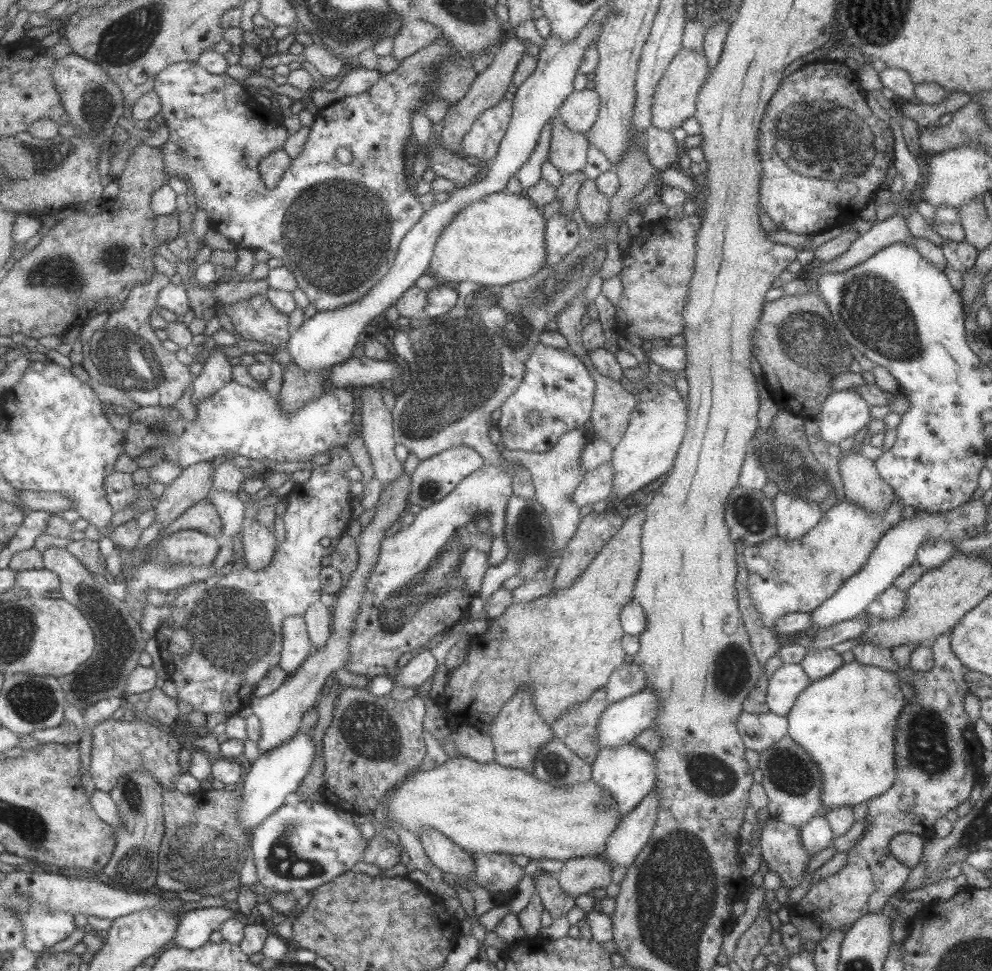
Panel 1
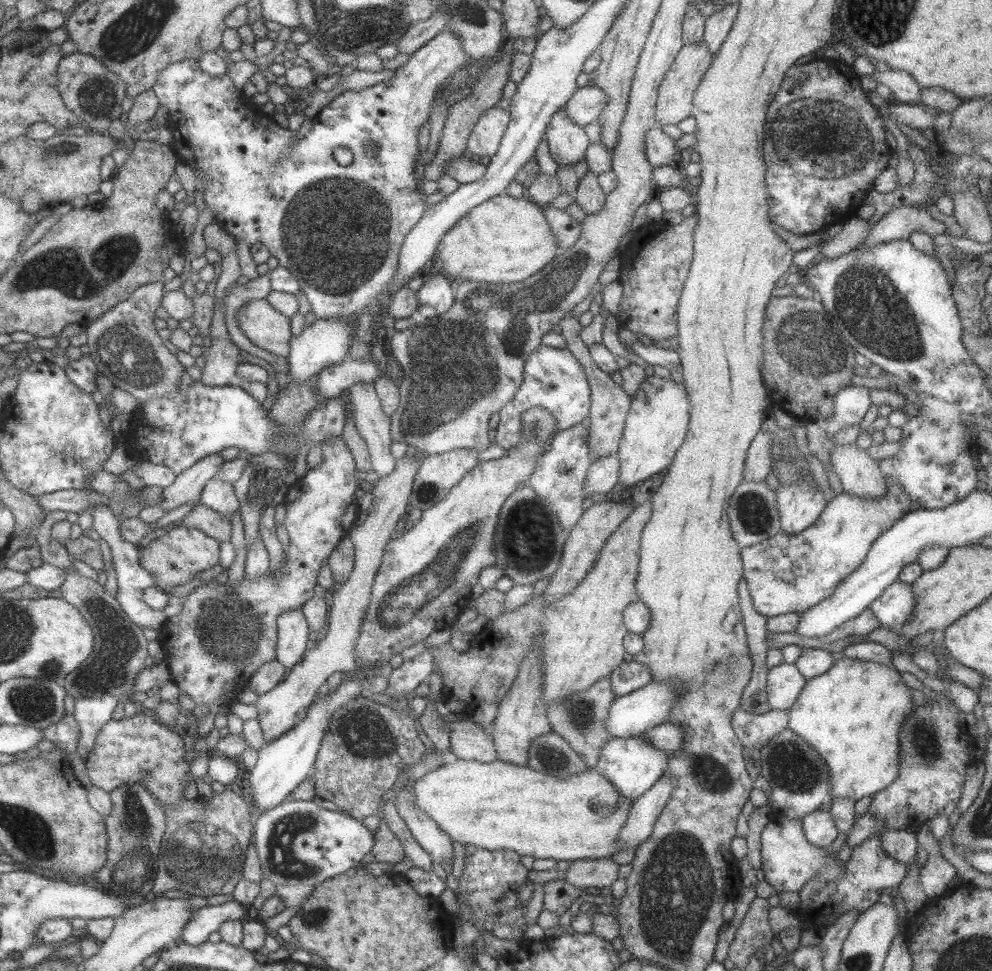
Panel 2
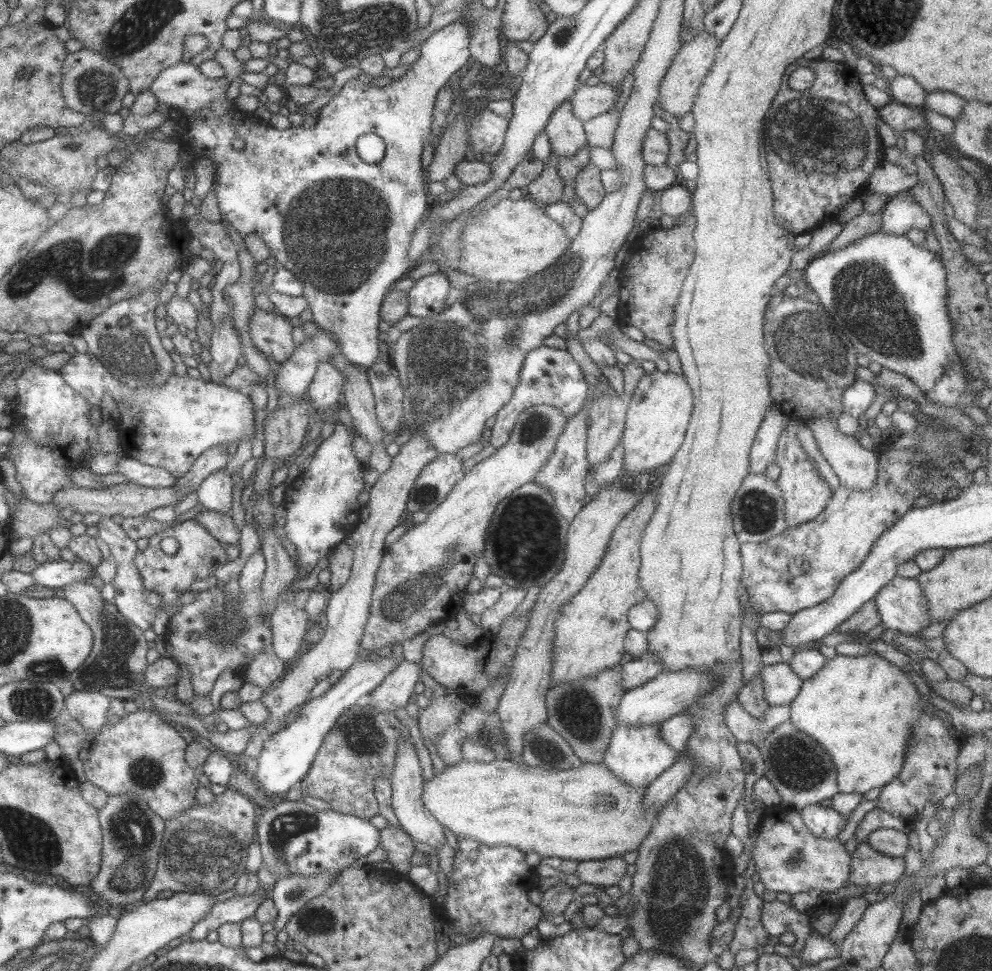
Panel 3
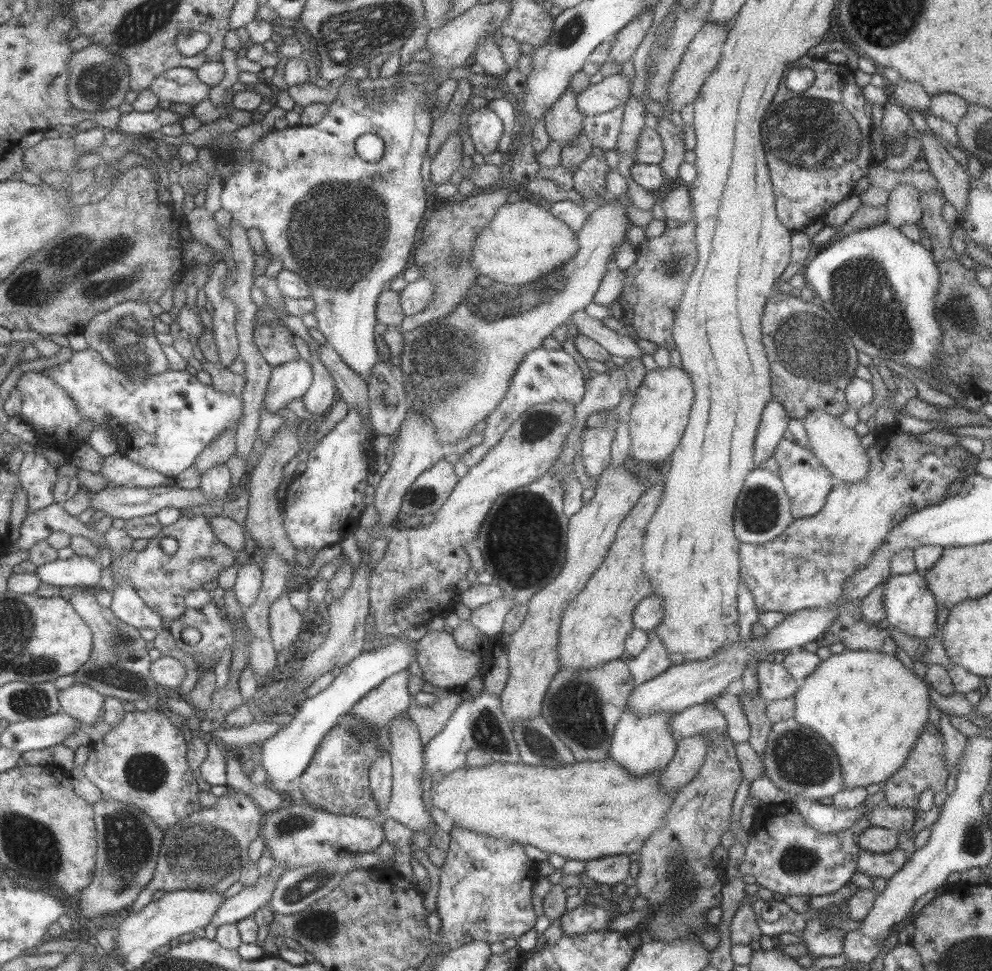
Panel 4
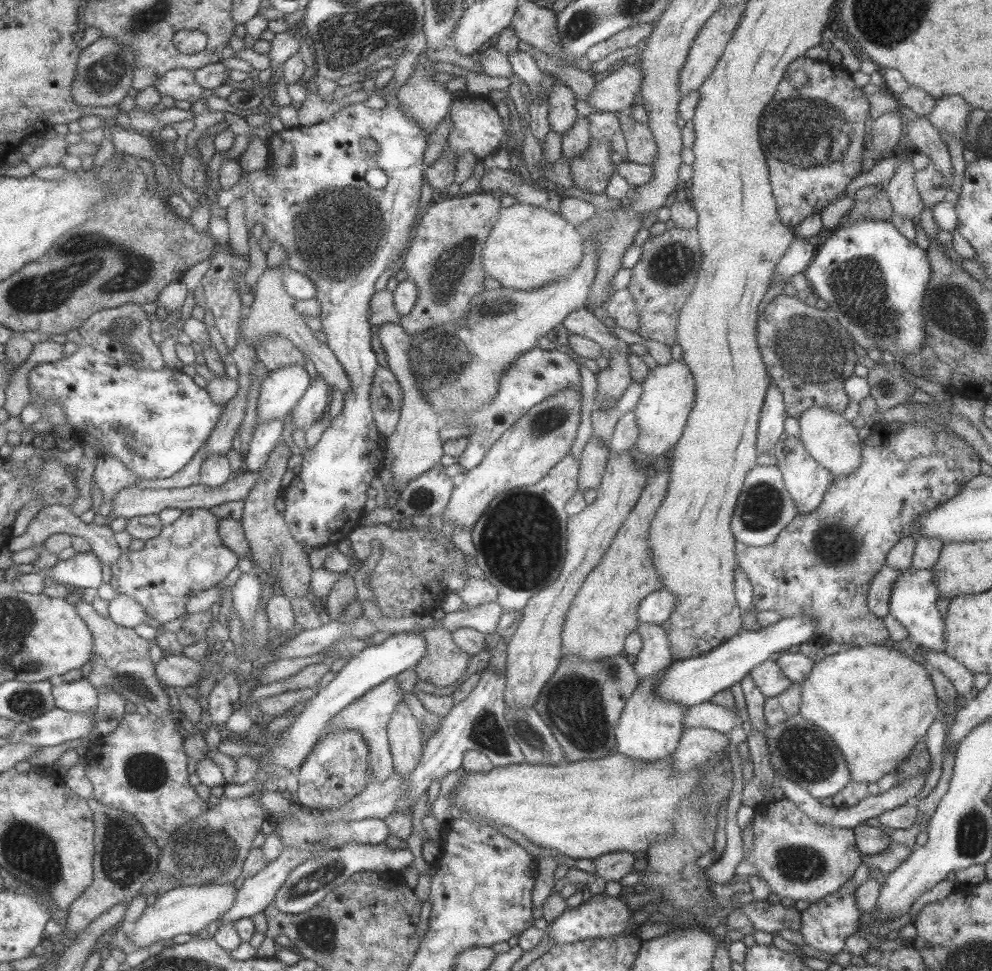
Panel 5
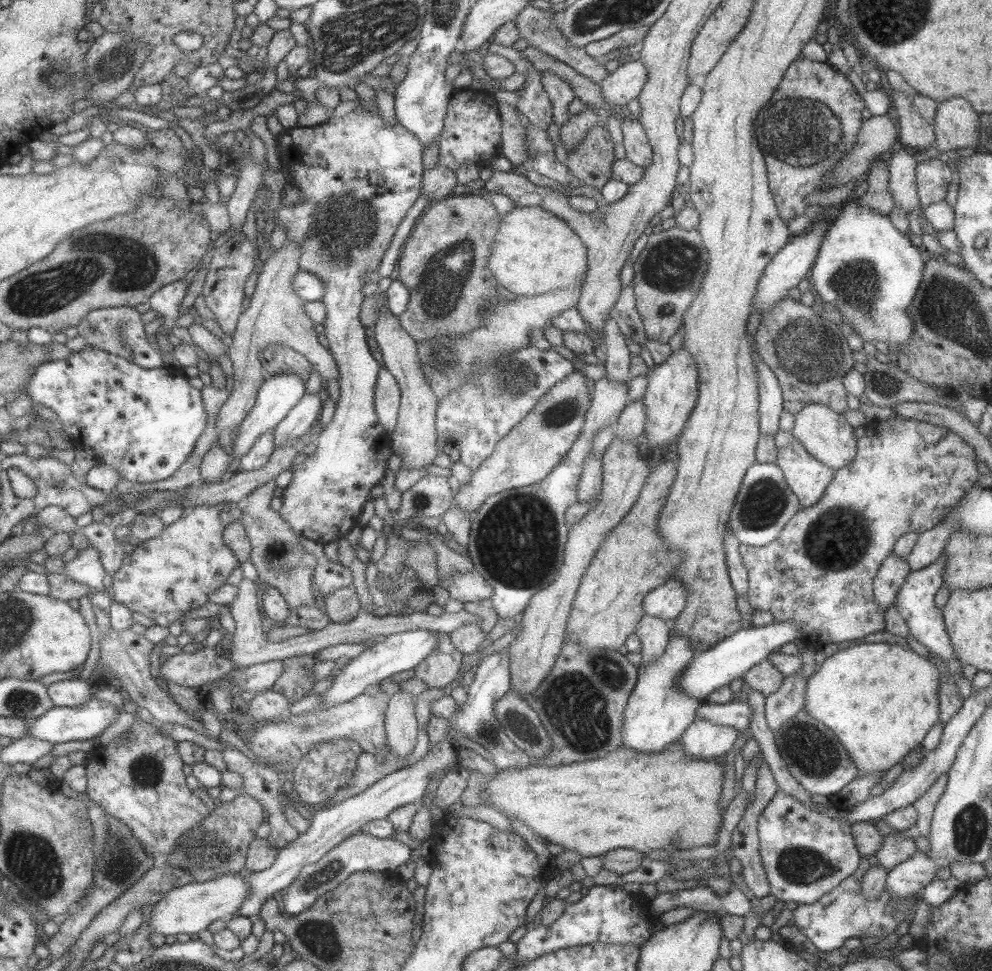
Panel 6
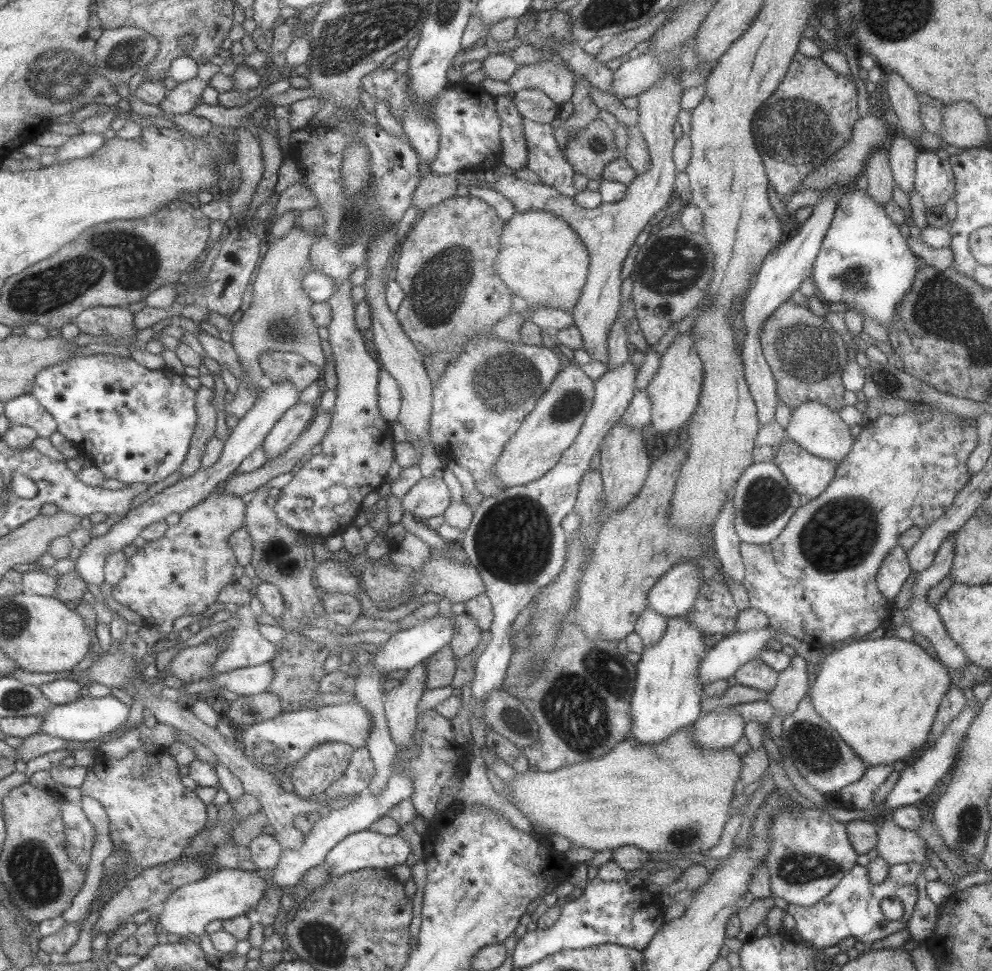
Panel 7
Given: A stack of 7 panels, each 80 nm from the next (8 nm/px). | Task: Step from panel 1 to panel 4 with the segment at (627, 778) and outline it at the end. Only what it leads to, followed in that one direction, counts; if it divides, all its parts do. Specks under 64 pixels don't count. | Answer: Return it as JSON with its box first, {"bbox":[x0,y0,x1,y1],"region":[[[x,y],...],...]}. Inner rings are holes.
{"bbox":[607,709,676,776],"region":[[[624,709],[614,726],[607,758],[617,762],[617,765],[621,765],[621,770],[625,768],[625,772],[629,772],[631,776],[649,776],[651,772],[663,771],[676,750],[675,739],[670,729],[671,717],[671,713],[636,715]]]}

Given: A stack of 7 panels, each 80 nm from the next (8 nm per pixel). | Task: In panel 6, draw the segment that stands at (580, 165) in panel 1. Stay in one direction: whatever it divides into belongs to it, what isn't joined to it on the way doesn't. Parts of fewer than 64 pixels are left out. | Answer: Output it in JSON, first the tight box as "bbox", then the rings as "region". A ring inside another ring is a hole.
{"bbox":[540,72,576,126],"region":[[[541,72],[540,81],[552,104],[552,120],[561,126],[568,119],[567,104],[576,97],[573,89],[568,82],[551,72]]]}

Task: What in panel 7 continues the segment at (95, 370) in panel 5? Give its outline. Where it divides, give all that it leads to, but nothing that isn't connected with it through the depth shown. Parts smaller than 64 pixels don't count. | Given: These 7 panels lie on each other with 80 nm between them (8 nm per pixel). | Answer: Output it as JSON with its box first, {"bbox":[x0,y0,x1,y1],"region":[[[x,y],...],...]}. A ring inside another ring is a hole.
{"bbox":[31,353,197,485],"region":[[[97,353],[91,354],[90,356],[73,356],[53,366],[42,368],[36,374],[36,382],[34,382],[31,393],[33,398],[37,400],[37,403],[53,417],[57,432],[61,436],[64,436],[67,441],[72,441],[78,453],[87,456],[92,464],[99,469],[99,472],[101,472],[104,478],[115,478],[115,480],[125,482],[125,484],[145,483],[146,485],[150,485],[163,480],[166,476],[174,472],[183,462],[183,459],[186,458],[189,441],[195,424],[197,424],[195,391],[187,387],[183,379],[181,379],[181,375],[179,376],[171,368],[167,368],[166,366],[159,370],[149,370],[137,364],[134,360],[131,360],[131,357],[120,358],[119,356],[111,356],[111,354],[103,355]]]}

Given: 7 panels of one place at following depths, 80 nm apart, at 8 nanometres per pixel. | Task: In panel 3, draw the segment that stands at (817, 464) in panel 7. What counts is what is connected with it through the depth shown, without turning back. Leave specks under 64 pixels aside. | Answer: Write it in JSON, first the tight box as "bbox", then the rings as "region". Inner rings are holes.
{"bbox":[774,428,833,527],"region":[[[784,428],[780,432],[774,462],[780,468],[780,474],[776,481],[783,495],[785,522],[788,527],[813,520],[824,509],[833,490],[829,489],[825,479],[819,475],[815,464],[807,456],[807,453],[799,444],[799,440],[795,437],[793,428]]]}

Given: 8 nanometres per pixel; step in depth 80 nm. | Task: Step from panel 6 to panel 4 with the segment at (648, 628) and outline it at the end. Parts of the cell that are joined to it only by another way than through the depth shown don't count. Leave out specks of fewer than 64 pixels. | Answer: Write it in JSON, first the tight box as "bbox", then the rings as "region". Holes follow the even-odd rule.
{"bbox":[625,629,672,685],"region":[[[654,629],[645,631],[645,634],[647,637],[645,648],[634,656],[633,660],[629,660],[628,656],[625,657],[629,672],[637,685],[651,680],[672,665],[668,652]]]}

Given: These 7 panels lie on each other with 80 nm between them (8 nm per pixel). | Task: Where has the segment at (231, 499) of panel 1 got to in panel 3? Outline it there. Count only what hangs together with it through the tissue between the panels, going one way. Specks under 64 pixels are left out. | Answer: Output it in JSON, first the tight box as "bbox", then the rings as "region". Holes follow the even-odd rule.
{"bbox":[195,469,233,514],"region":[[[219,469],[203,478],[197,485],[195,494],[203,508],[230,514],[231,490],[233,490],[231,477],[225,469]]]}

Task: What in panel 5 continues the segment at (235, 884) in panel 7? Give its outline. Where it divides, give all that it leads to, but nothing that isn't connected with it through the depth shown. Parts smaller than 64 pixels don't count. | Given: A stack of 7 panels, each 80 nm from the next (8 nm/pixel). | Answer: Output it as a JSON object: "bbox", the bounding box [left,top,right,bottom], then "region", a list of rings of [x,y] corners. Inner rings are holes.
{"bbox":[126,884,236,947],"region":[[[211,884],[211,886],[178,886],[157,896],[151,906],[146,906],[141,916],[129,928],[126,937],[137,947],[147,947],[157,940],[167,940],[176,934],[196,936],[206,926],[219,919],[233,905],[236,890],[233,884]]]}

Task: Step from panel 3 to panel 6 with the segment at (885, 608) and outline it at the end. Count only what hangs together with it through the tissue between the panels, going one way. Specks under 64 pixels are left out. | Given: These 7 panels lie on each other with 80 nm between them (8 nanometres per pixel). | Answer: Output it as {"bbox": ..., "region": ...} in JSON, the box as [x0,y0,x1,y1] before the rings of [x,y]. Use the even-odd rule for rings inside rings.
{"bbox":[893,553,956,660],"region":[[[941,553],[939,558],[931,564],[919,570],[909,570],[903,584],[900,586],[893,606],[908,626],[908,632],[919,641],[923,648],[932,654],[939,656],[942,660],[956,658],[952,644],[950,643],[941,611],[933,605],[933,595],[937,589],[944,584],[943,573],[945,570],[945,554]]]}

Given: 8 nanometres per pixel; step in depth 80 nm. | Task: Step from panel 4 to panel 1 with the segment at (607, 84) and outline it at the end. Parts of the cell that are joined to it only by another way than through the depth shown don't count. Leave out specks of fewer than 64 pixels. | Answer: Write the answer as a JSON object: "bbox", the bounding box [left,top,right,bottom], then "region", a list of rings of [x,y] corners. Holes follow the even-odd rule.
{"bbox":[558,89,600,133],"region":[[[593,89],[573,91],[559,107],[558,114],[570,131],[586,133],[596,121],[600,98]]]}

